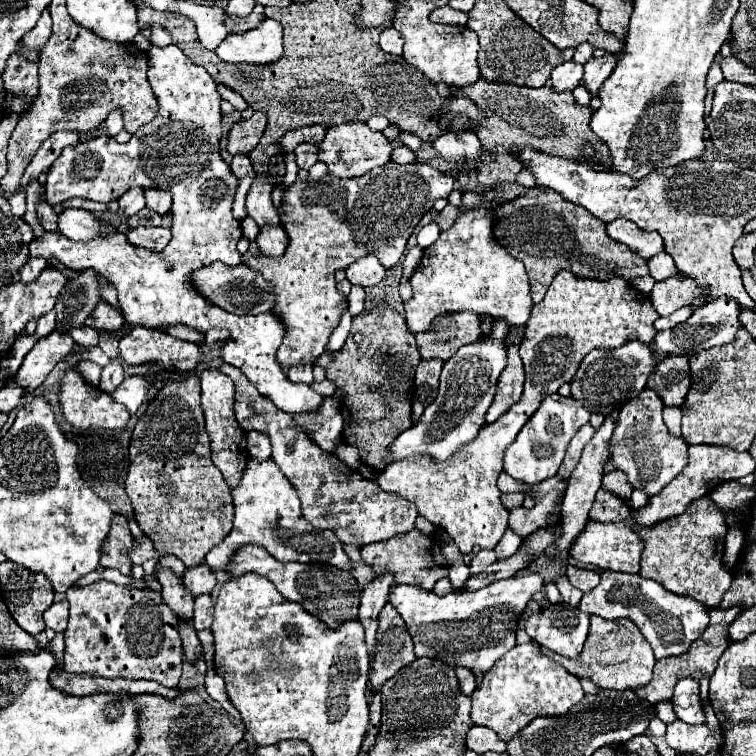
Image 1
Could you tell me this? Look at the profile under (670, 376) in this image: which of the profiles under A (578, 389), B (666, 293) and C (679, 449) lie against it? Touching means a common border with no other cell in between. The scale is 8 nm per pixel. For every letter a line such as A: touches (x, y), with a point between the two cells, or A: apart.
A: touches (650, 373)
B: apart
C: touches (656, 394)

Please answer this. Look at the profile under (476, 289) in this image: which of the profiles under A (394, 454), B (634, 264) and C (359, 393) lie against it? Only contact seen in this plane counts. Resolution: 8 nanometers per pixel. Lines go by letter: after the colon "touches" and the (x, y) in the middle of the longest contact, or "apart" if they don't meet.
A: touches (505, 319)
B: touches (510, 253)
C: touches (407, 326)

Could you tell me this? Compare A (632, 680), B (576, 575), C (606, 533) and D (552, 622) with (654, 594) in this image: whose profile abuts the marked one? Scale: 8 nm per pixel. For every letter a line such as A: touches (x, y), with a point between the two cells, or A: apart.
A: touches (636, 626)
B: touches (595, 586)
C: touches (620, 571)
D: touches (583, 610)

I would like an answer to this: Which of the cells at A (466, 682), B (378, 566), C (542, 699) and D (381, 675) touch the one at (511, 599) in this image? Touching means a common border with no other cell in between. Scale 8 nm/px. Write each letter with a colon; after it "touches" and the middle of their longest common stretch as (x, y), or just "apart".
A: touches (468, 670)
B: touches (413, 586)
C: touches (496, 661)
D: touches (406, 626)

